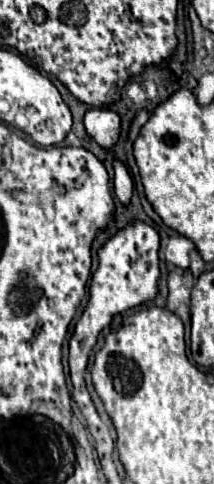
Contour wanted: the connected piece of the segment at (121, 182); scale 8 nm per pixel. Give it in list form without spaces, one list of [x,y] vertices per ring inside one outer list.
[[[115,158],[115,160],[113,160],[113,168],[115,168],[115,178],[113,178],[115,194],[117,194],[117,198],[119,198],[123,204],[127,204],[127,202],[129,202],[129,198],[131,198],[131,192],[133,192],[131,176],[129,176],[129,172],[127,172],[125,164],[123,164],[119,158]]]

